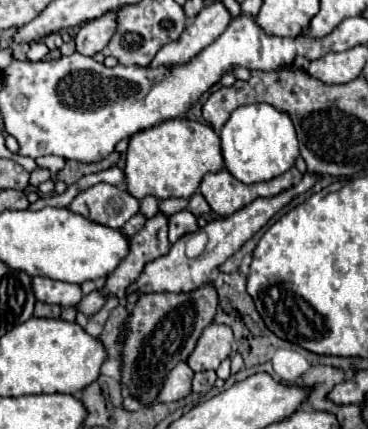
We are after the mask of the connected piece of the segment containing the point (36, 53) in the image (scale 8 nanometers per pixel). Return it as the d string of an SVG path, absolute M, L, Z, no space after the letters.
M37 41L37 43L31 43L31 47L27 51L27 59L29 61L41 61L47 53L49 53L49 49L45 47L45 43L43 41Z

